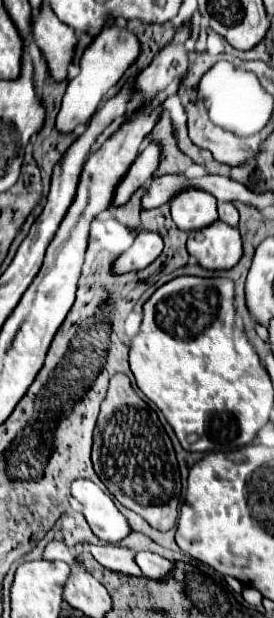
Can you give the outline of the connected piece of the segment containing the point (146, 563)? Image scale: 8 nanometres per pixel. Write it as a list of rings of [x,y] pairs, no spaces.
[[[148,551],[138,553],[136,555],[136,563],[140,565],[140,569],[144,571],[144,575],[148,579],[162,579],[176,567],[176,563],[164,559],[164,557],[156,555],[156,553],[148,553]]]

